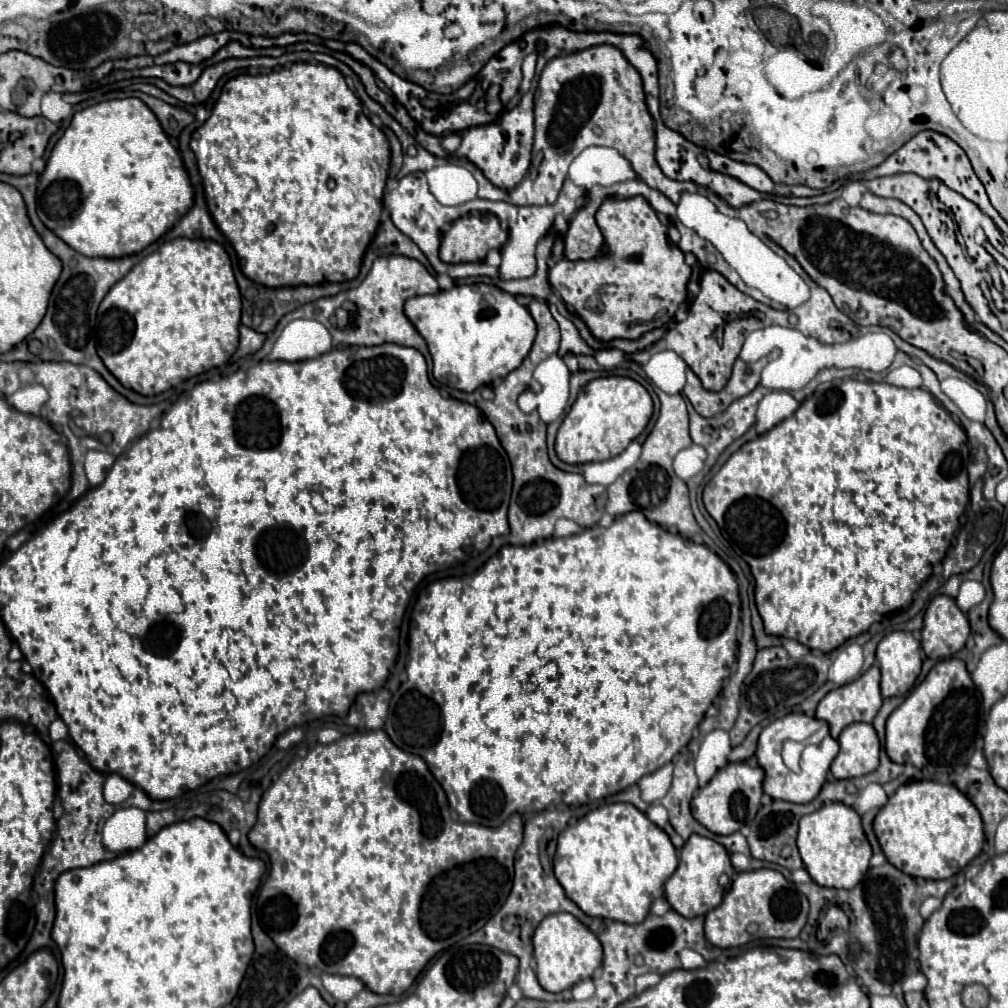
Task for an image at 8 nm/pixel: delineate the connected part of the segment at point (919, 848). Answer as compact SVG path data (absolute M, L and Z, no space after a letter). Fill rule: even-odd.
M912 781L898 787L876 815L872 827L888 863L920 879L952 877L982 851L984 843L978 809L954 785L934 781Z

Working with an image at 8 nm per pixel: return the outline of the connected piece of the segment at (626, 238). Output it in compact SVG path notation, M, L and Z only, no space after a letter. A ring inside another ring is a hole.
M640 195L630 199L606 199L596 213L596 221L602 229L608 253L588 261L560 259L548 273L550 285L554 287L554 291L560 293L562 301L582 317L582 321L598 341L632 339L636 335L642 335L644 329L640 331L636 329L636 325L648 325L656 317L658 323L654 323L654 327L664 325L668 319L674 317L678 305L686 301L686 285L692 273L684 261L684 253L670 241L666 225L660 223L656 211Z

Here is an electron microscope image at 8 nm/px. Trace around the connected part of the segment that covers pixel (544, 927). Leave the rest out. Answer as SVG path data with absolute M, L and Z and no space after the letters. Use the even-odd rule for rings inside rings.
M556 913L542 919L542 923L534 931L532 945L534 959L538 963L536 967L538 983L542 989L550 993L560 993L564 989L570 989L574 983L592 977L594 969L602 963L602 945L598 937L570 913Z

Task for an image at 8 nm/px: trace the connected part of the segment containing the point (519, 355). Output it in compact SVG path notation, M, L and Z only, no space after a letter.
M456 285L448 291L438 291L434 295L412 297L404 303L404 313L414 323L416 331L424 337L428 351L432 355L432 375L438 383L448 385L452 389L472 393L480 385L492 383L498 377L506 377L510 371L518 369L524 357L528 355L534 337L536 323L526 307L522 307L514 295L504 293L494 285Z

